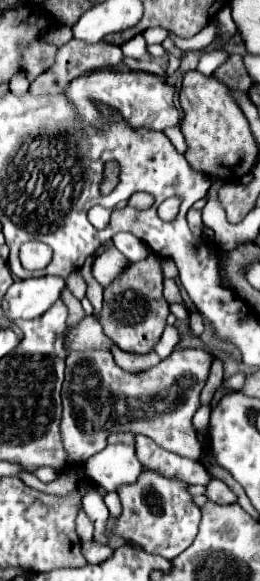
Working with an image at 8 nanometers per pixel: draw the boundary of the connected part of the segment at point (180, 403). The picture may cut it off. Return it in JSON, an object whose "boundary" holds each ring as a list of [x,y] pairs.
{"boundary":[[[174,350],[168,358],[164,358],[158,366],[130,374],[116,366],[110,352],[70,352],[66,358],[66,378],[62,384],[62,422],[60,422],[60,436],[66,448],[66,454],[72,462],[84,464],[90,456],[98,454],[106,448],[106,438],[112,432],[132,432],[144,434],[152,438],[160,448],[174,452],[178,456],[186,456],[190,460],[200,460],[202,446],[198,442],[198,434],[192,428],[192,416],[198,410],[200,390],[206,384],[212,356],[204,350]]]}

